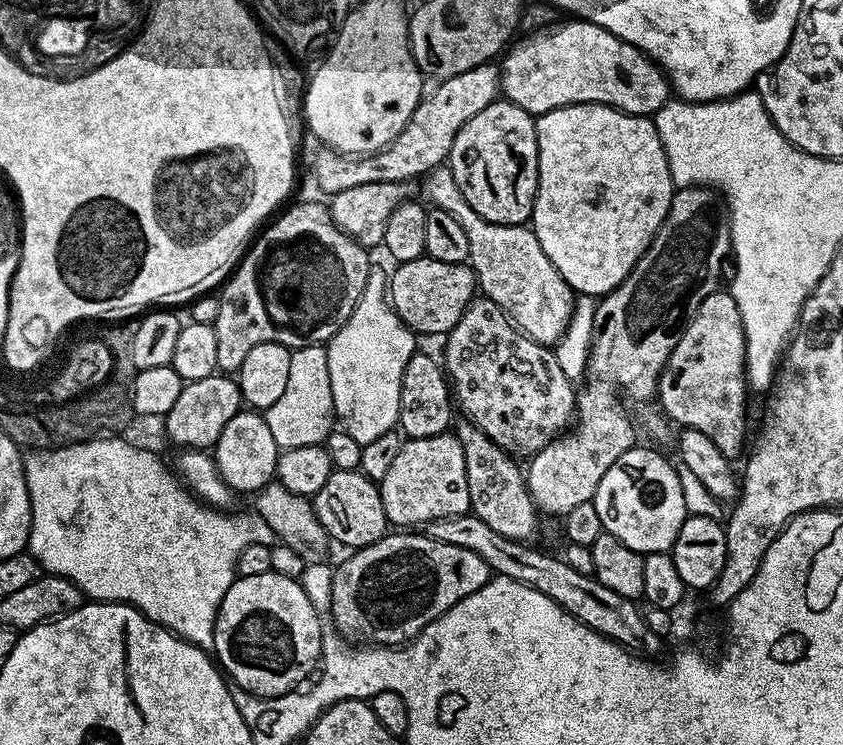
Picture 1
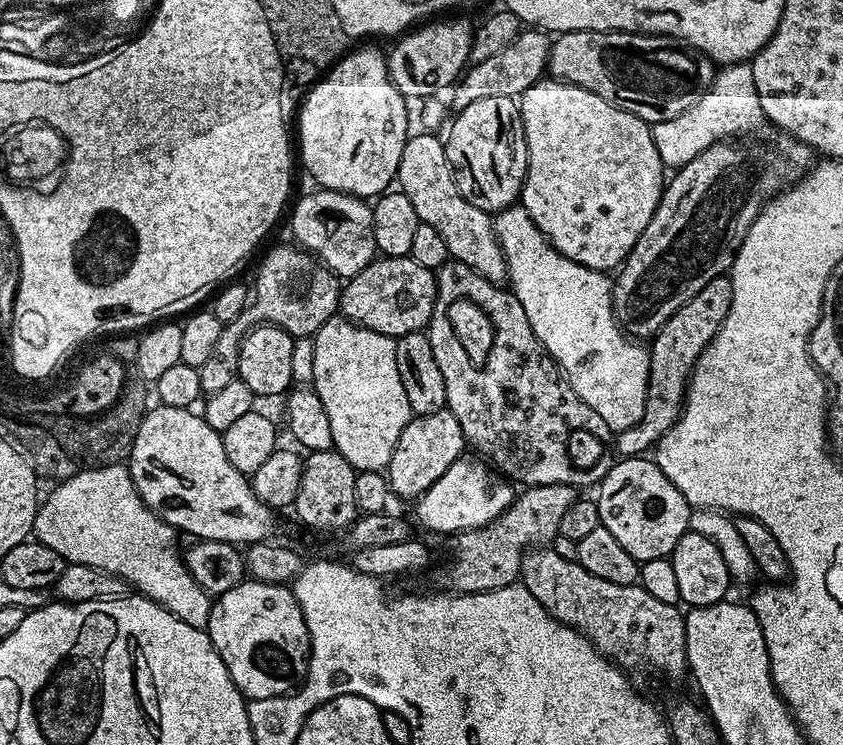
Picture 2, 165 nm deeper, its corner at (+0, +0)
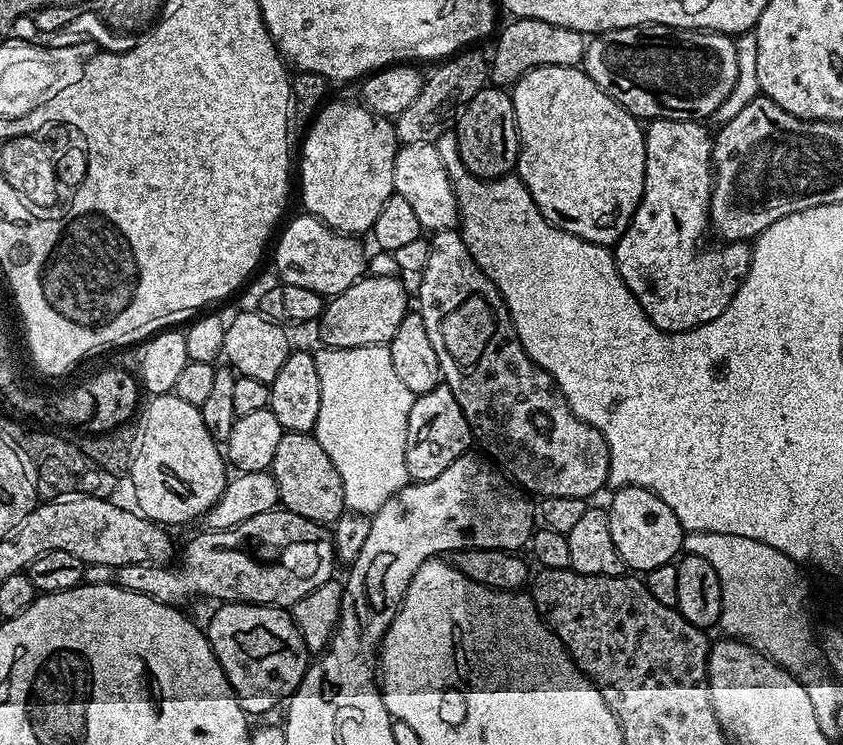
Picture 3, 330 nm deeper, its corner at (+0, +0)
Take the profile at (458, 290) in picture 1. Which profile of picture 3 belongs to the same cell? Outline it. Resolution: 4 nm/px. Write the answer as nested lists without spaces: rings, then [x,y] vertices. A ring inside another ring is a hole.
[[[365,274],[355,280],[342,294],[331,297],[325,303],[323,312],[320,313],[318,327],[320,327],[320,344],[325,348],[357,348],[358,346],[378,346],[387,344],[394,338],[394,330],[402,323],[402,318],[408,315],[408,292],[400,280],[392,276],[371,276]]]

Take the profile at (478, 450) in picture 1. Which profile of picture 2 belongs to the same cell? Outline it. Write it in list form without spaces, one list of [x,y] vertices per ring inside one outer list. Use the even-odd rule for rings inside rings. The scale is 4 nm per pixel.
[[[533,546],[525,552],[522,558],[522,566],[520,567],[519,583],[526,586],[526,590],[530,590],[530,594],[534,594],[534,598],[538,598],[538,602],[542,602],[542,606],[550,613],[550,615],[558,622],[562,622],[566,626],[575,628],[577,632],[589,640],[598,651],[607,656],[613,664],[621,669],[628,668],[649,668],[652,672],[657,672],[660,676],[669,676],[670,679],[676,680],[680,675],[689,671],[688,655],[686,654],[686,626],[684,625],[685,613],[679,612],[681,609],[674,604],[666,602],[658,602],[658,598],[654,598],[651,594],[646,594],[646,590],[640,587],[639,583],[630,586],[617,586],[614,582],[606,582],[603,578],[598,578],[594,574],[590,574],[590,570],[586,570],[581,564],[577,564],[575,560],[567,560],[562,558],[562,554],[558,554],[551,546]]]

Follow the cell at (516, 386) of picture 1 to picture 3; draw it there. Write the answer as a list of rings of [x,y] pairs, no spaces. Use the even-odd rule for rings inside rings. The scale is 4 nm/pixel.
[[[442,228],[431,233],[429,244],[429,258],[423,272],[418,276],[420,281],[420,316],[416,310],[409,311],[402,318],[398,330],[394,330],[394,338],[388,343],[390,362],[394,362],[394,370],[398,378],[410,390],[413,397],[426,394],[430,390],[441,387],[440,373],[444,375],[443,383],[458,398],[458,406],[462,406],[462,414],[466,414],[466,422],[472,428],[472,439],[481,444],[487,455],[525,493],[537,492],[537,497],[553,496],[554,498],[592,498],[592,495],[608,484],[608,447],[597,428],[592,428],[582,418],[574,414],[560,389],[556,387],[554,378],[545,368],[540,368],[522,346],[512,321],[512,314],[504,304],[504,295],[496,289],[491,278],[478,266],[478,262],[470,254],[463,235],[456,228]],[[482,292],[498,312],[496,330],[486,346],[492,346],[492,354],[482,356],[482,360],[472,360],[464,364],[450,364],[438,362],[438,354],[434,354],[436,345],[436,328],[440,318],[452,310],[464,294]]]

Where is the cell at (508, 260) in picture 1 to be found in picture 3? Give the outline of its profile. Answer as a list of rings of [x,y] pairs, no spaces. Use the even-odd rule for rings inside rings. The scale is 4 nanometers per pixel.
[[[405,144],[397,147],[392,187],[395,195],[410,202],[421,229],[439,230],[459,225],[460,208],[456,204],[452,180],[446,174],[446,166],[442,166],[442,154],[438,154],[435,144]]]

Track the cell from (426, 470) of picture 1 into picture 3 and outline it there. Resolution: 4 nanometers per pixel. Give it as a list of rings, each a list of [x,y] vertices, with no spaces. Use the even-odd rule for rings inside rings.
[[[447,386],[435,388],[413,399],[406,430],[406,470],[413,481],[438,478],[450,462],[469,451],[468,444],[472,443],[472,428],[466,422],[466,414],[462,414],[458,398],[454,398]]]

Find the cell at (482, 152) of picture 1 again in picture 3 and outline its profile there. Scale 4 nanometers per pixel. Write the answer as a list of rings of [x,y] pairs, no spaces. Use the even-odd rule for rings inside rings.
[[[486,86],[459,113],[460,125],[454,128],[458,150],[468,172],[482,180],[495,180],[498,176],[509,175],[516,167],[516,157],[520,154],[520,133],[516,131],[516,115],[511,95],[503,87]]]

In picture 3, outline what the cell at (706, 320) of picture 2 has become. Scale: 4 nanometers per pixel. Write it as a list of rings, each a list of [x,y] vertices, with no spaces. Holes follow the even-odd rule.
[[[654,120],[647,125],[644,134],[644,145],[646,146],[646,174],[644,175],[644,193],[640,199],[640,204],[636,212],[632,215],[630,226],[622,234],[622,238],[614,245],[614,255],[616,258],[616,269],[619,270],[624,284],[634,294],[636,301],[642,306],[644,313],[664,332],[691,332],[693,328],[717,320],[718,317],[730,306],[734,294],[742,286],[746,274],[750,270],[752,261],[752,249],[744,242],[720,242],[717,248],[704,248],[704,235],[709,235],[710,221],[708,219],[708,207],[712,204],[712,181],[714,173],[712,171],[712,145],[714,141],[713,133],[704,129],[705,125],[698,120]]]

